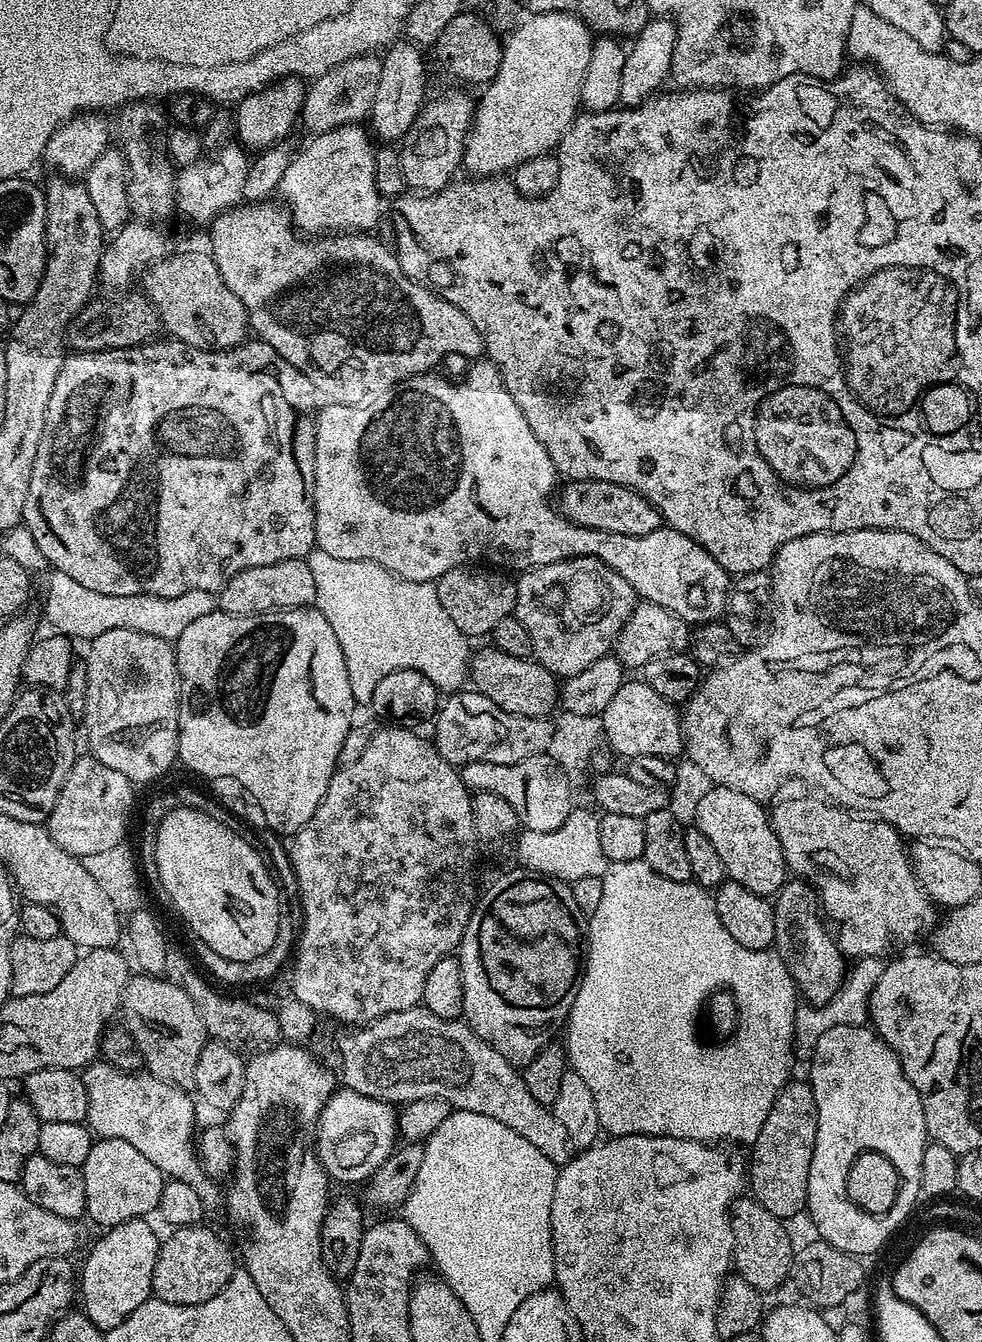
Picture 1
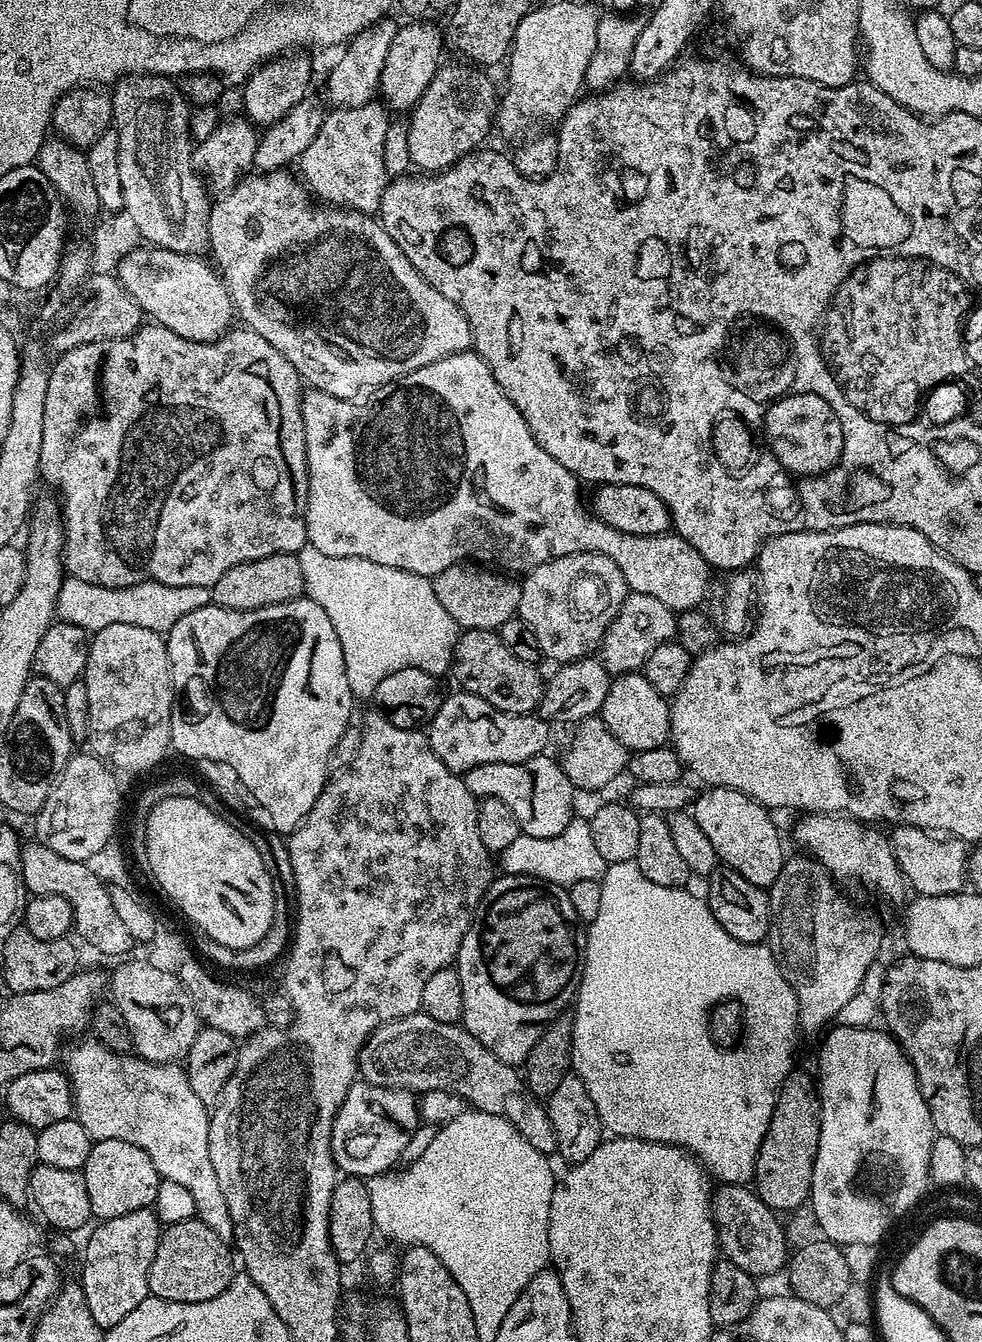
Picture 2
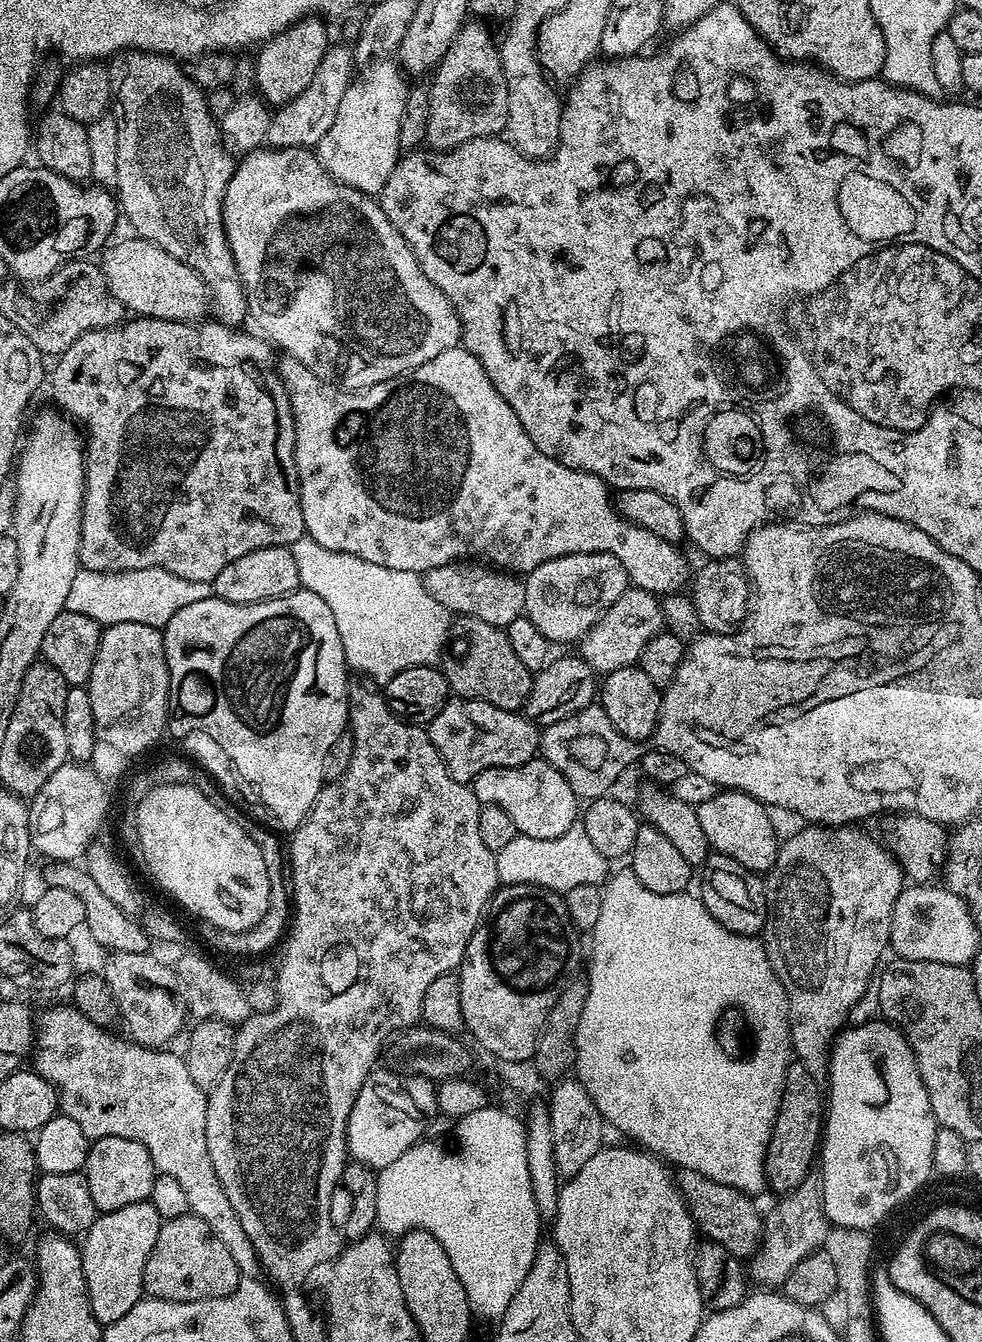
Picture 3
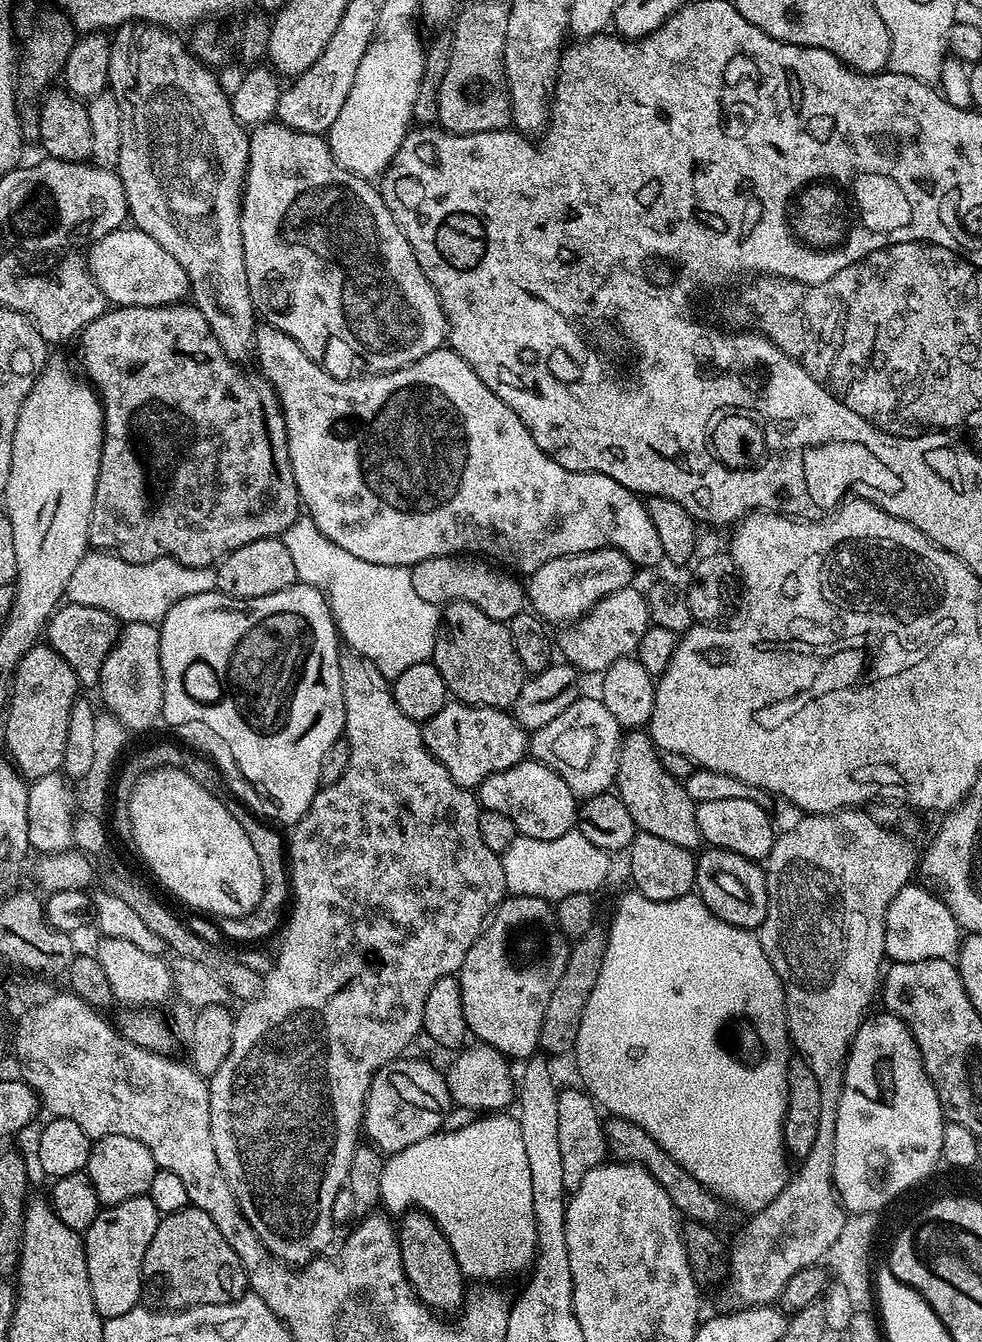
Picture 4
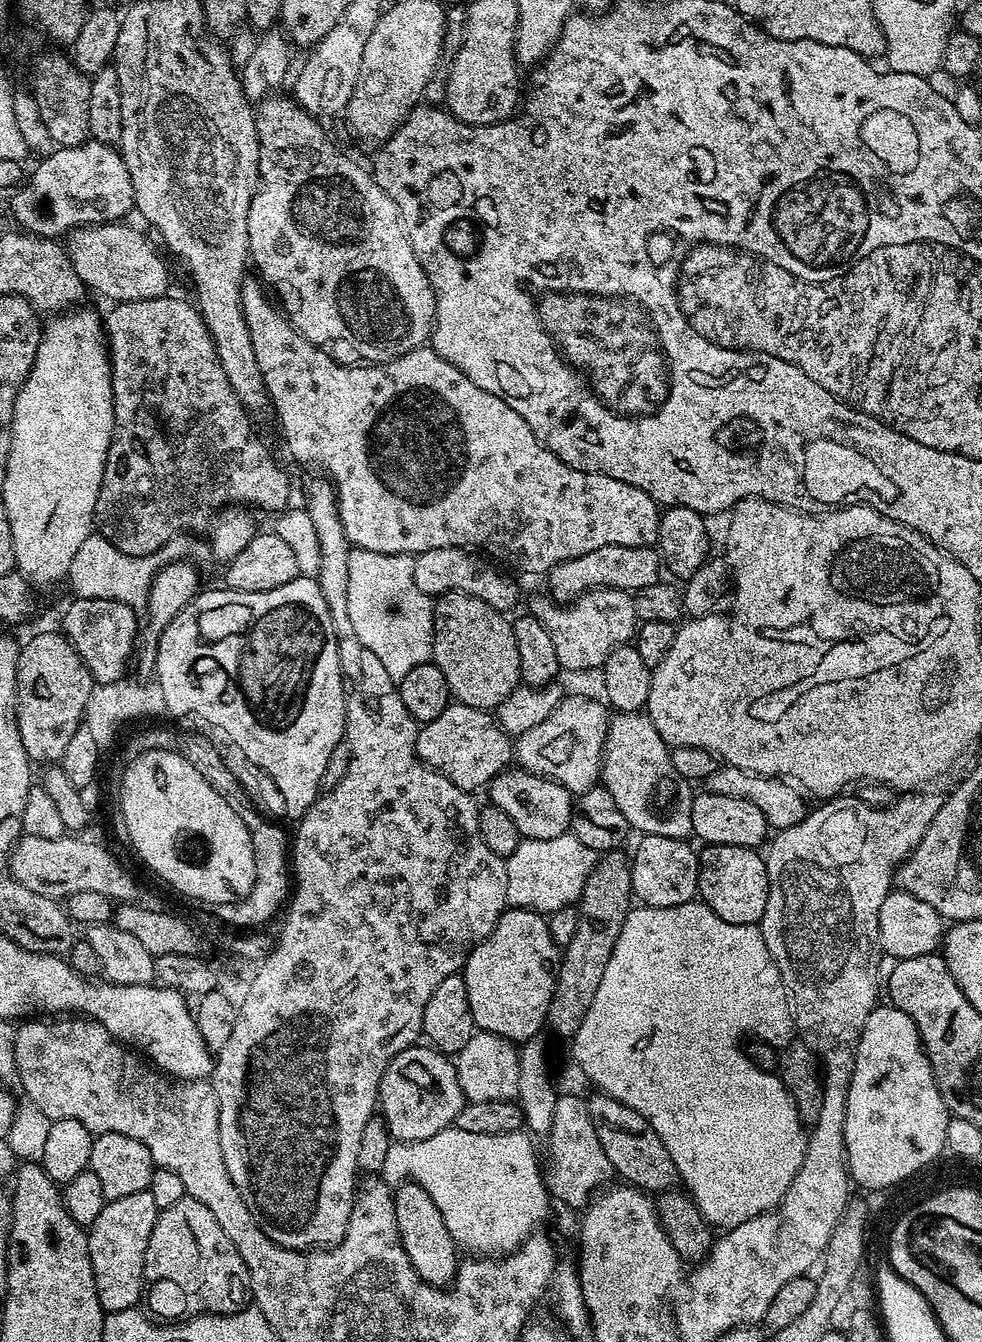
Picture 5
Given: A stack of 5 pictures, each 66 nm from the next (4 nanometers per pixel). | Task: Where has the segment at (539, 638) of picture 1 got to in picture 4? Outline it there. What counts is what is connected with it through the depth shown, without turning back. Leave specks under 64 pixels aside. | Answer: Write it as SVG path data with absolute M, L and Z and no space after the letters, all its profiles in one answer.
M613 548L554 558L527 577L526 600L541 620L549 625L567 626L579 620L602 598L629 587L633 583L632 571L632 560Z

